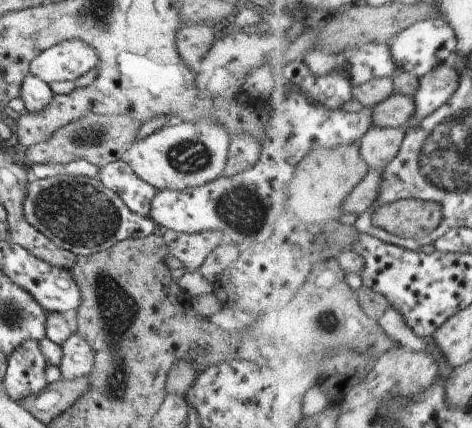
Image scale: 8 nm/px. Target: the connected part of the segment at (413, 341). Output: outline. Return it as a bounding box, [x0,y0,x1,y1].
[379,307,430,351]

